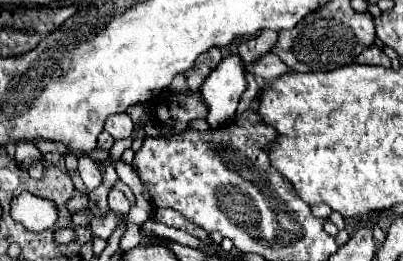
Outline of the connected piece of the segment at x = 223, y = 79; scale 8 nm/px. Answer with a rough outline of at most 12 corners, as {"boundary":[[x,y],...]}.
{"boundary":[[239,55],[225,57],[203,81],[207,123],[235,117],[245,91]]}

